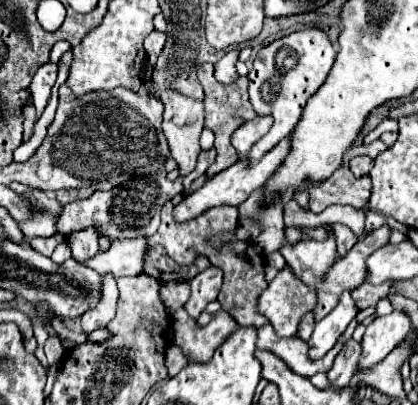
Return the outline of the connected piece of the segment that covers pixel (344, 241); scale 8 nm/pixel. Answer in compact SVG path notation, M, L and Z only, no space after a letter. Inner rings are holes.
M330 225L334 229L334 237L336 237L336 247L338 257L344 257L348 253L348 249L358 241L354 235L342 235L342 229L348 229L344 225Z

